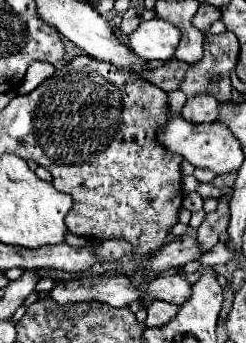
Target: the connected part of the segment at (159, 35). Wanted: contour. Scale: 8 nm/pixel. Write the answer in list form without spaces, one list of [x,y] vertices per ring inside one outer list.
[[[164,19],[142,21],[138,29],[128,35],[130,49],[144,61],[168,61],[180,43],[180,29]]]

